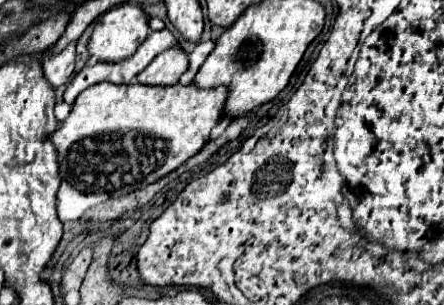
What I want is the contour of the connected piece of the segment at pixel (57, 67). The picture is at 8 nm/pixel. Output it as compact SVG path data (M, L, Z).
M75 43L67 45L61 53L53 53L53 55L43 53L41 63L43 63L43 71L45 71L47 81L55 89L61 87L63 83L67 83L67 79L73 73L73 67L75 67Z

